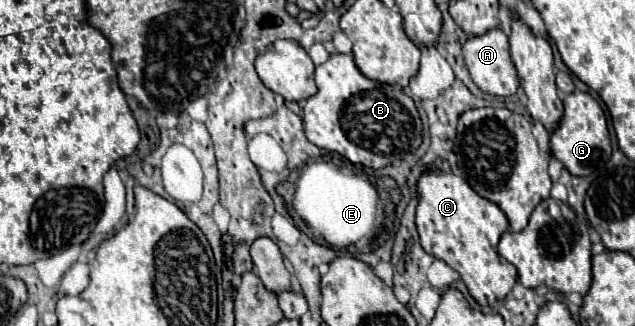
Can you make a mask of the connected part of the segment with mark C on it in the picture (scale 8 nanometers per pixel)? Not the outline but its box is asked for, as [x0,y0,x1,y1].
[417,169,519,307]

